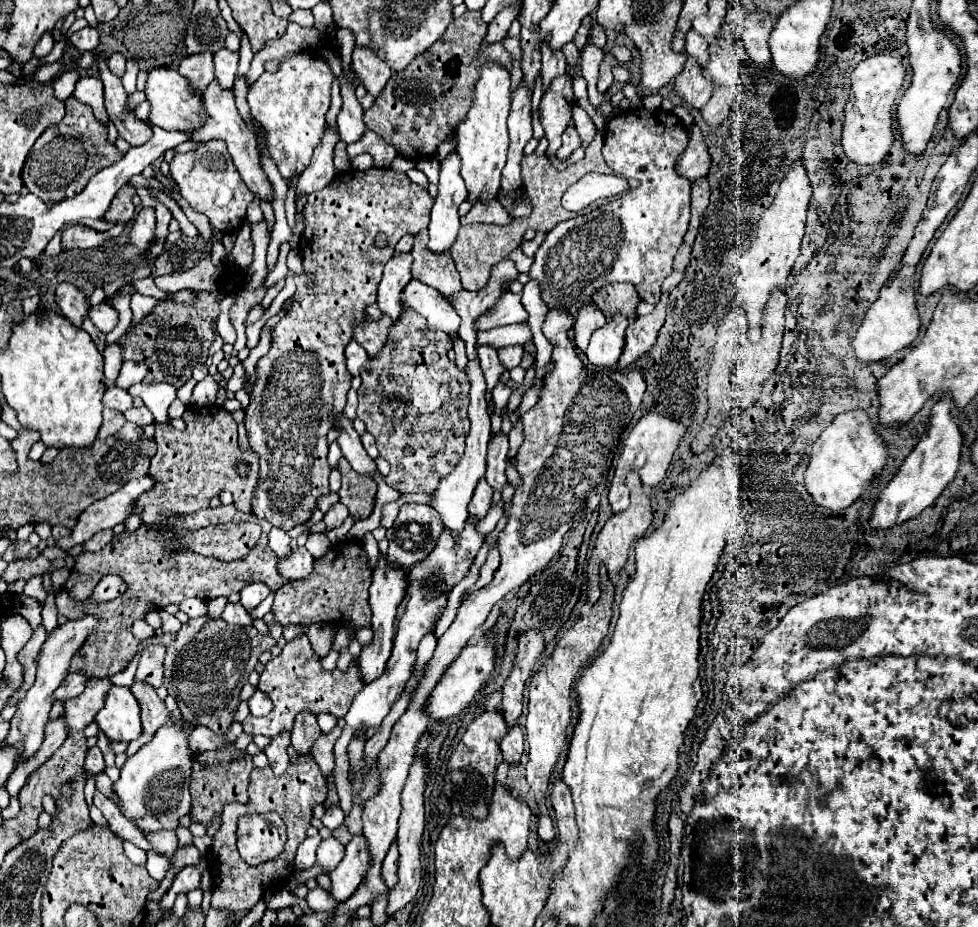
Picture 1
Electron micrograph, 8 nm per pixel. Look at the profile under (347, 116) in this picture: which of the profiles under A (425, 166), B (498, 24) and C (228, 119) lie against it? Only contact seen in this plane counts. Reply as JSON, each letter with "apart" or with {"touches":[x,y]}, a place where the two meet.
{"A":"apart","B":"apart","C":"apart"}

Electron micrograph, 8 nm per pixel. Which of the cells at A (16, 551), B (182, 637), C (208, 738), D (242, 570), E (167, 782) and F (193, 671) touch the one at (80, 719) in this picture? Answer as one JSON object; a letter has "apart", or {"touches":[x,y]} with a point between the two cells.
{"A":"apart","B":"apart","C":"apart","D":{"touches":[99,676]},"E":"apart","F":"apart"}

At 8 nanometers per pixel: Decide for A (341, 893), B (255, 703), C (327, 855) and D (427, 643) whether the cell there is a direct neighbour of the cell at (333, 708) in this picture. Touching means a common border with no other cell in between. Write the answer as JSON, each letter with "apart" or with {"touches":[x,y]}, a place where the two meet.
{"A":"apart","B":{"touches":[271,702]},"C":"apart","D":"apart"}

